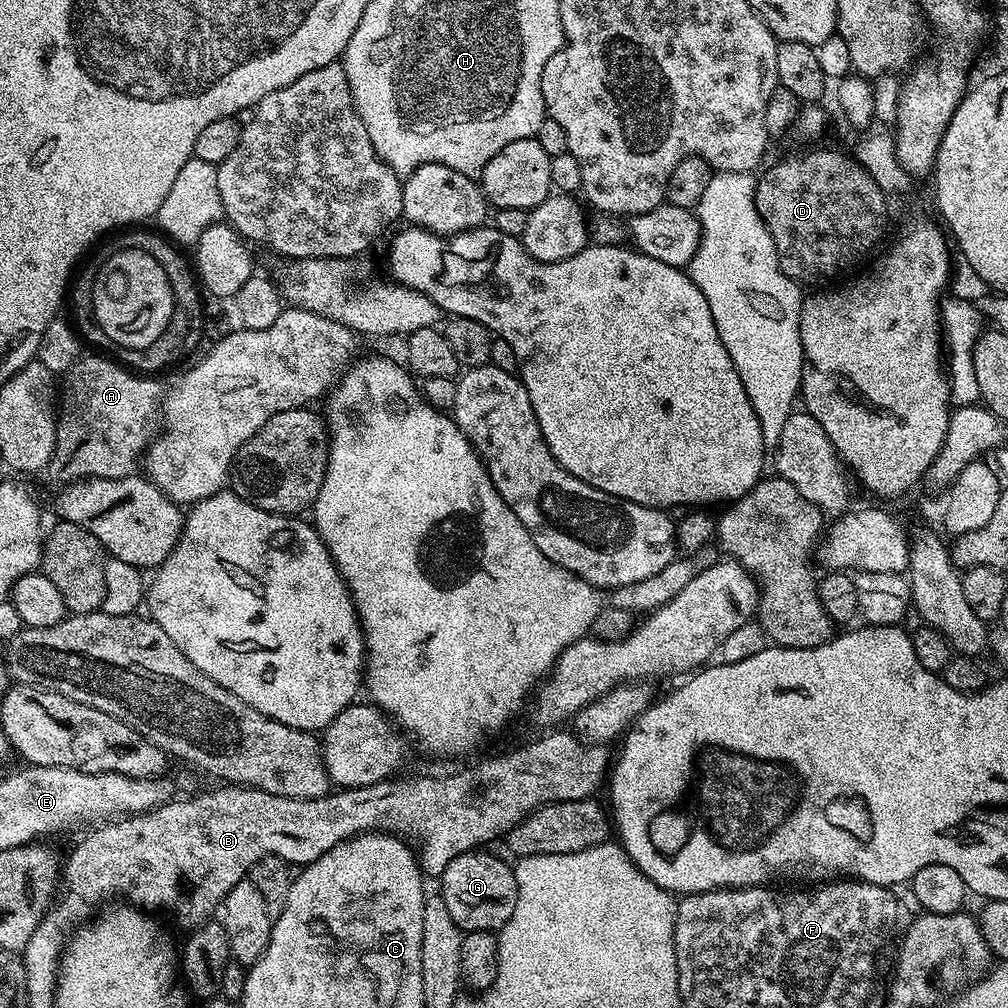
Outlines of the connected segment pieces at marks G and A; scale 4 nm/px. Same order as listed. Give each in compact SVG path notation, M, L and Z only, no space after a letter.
M473 850L458 854L438 877L439 895L443 896L450 918L465 932L491 932L503 928L514 914L514 902L518 902L516 874L511 863L488 850Z
M88 354L81 355L80 359L76 361L75 364L72 365L71 368L68 369L66 375L63 377L64 380L64 388L62 384L62 391L59 393L58 396L58 419L56 422L56 445L53 448L53 456L51 460L49 461L47 467L46 467L46 475L48 474L49 478L53 480L54 483L56 483L56 486L63 486L65 484L75 484L77 480L92 480L94 478L122 478L123 476L131 476L133 473L137 471L138 468L138 461L143 457L144 453L148 450L148 445L152 443L154 437L157 435L158 432L158 421L161 419L162 416L162 388L160 392L160 384L158 381L159 379L156 378L149 378L147 375L144 374L137 374L131 370L129 370L123 363L117 362L115 364L112 360L107 360L106 357L104 357L104 354L92 354L96 356L88 356Z

